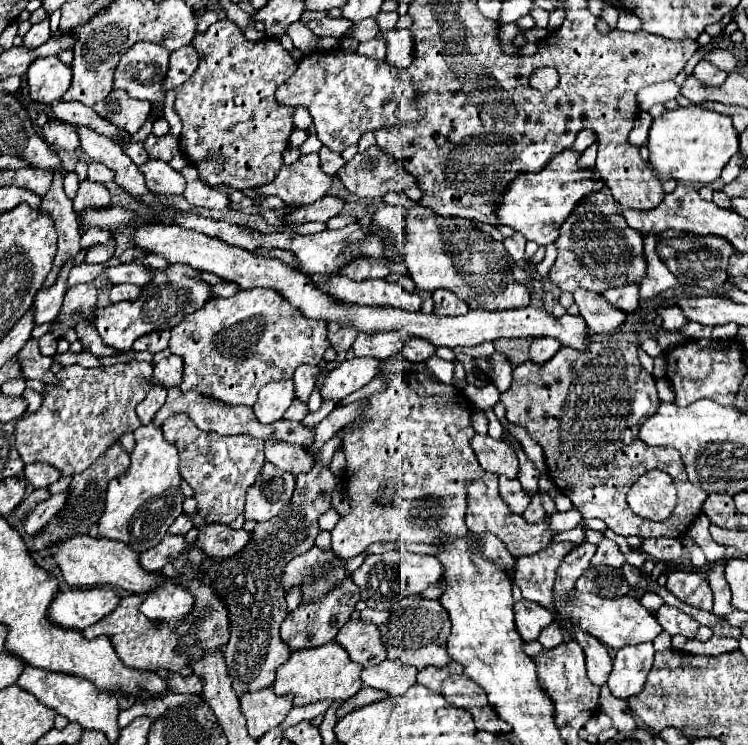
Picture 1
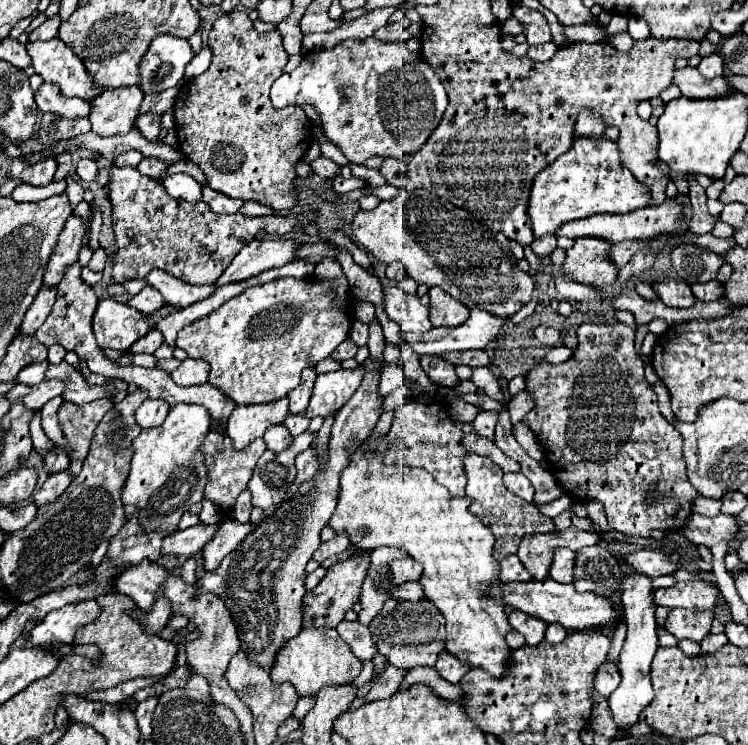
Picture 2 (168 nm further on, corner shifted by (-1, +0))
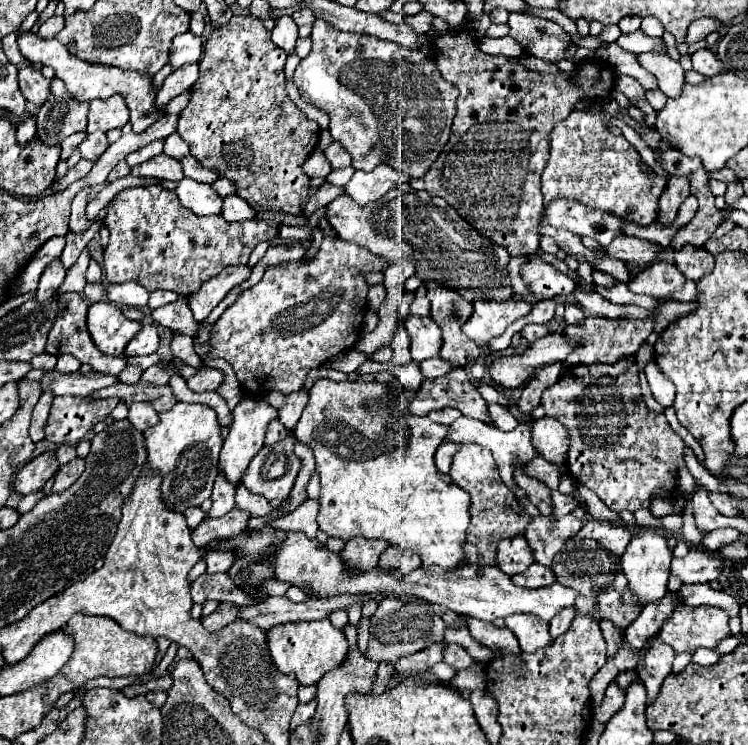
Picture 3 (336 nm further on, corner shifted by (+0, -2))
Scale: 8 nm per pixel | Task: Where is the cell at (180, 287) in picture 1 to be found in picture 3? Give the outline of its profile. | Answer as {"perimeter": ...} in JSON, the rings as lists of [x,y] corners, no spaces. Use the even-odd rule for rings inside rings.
{"perimeter":[[[98,301],[88,307],[90,337],[106,355],[124,355],[126,345],[140,331],[140,327],[142,323],[124,317],[122,309],[110,301]]]}

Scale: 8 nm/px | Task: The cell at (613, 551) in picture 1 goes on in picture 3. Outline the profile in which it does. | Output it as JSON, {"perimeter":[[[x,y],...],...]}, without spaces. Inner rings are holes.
{"perimeter":[[[690,549],[686,557],[672,559],[670,575],[682,579],[682,583],[708,583],[720,575],[724,561],[718,555],[710,555],[702,549]]]}

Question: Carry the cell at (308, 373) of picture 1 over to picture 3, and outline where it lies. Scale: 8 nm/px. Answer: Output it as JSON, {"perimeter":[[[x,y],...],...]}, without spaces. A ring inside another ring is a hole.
{"perimeter":[[[300,389],[300,391],[294,391],[286,397],[278,397],[278,393],[270,393],[264,397],[266,401],[270,401],[270,405],[274,405],[278,409],[278,419],[280,423],[286,427],[286,429],[294,429],[294,425],[298,423],[306,403],[308,403],[308,391]]]}

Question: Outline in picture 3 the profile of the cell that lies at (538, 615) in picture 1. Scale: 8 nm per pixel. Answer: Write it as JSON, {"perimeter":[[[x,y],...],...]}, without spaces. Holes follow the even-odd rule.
{"perimeter":[[[510,615],[510,617],[506,617],[506,627],[518,637],[520,649],[526,653],[542,649],[542,647],[550,645],[550,641],[552,641],[552,637],[548,633],[548,623],[538,621],[538,617]]]}

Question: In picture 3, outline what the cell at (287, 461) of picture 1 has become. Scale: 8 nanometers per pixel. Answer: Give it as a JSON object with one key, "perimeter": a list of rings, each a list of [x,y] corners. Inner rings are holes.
{"perimeter":[[[274,419],[274,421],[270,421],[270,425],[268,425],[266,441],[264,441],[264,443],[270,447],[270,445],[274,445],[274,443],[286,439],[286,437],[288,437],[288,429],[286,429],[278,419]]]}

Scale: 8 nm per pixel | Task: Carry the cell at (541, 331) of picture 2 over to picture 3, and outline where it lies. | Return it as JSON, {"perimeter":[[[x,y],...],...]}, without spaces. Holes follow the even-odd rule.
{"perimeter":[[[526,325],[520,333],[524,335],[524,339],[526,339],[528,343],[534,343],[536,339],[546,337],[550,331],[548,331],[548,327],[546,327],[546,325]]]}

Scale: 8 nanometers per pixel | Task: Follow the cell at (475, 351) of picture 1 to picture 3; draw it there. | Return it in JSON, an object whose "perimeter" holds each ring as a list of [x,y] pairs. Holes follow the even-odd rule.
{"perimeter":[[[430,357],[430,359],[420,363],[422,375],[432,377],[432,379],[436,379],[440,375],[446,375],[450,369],[452,369],[452,363],[446,363],[446,359],[442,359],[442,357]]]}

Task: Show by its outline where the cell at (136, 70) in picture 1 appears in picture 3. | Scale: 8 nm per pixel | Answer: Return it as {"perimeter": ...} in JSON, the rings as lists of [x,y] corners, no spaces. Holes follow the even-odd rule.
{"perimeter":[[[190,31],[176,35],[172,45],[170,45],[170,57],[168,57],[168,65],[172,65],[172,69],[180,69],[188,63],[198,63],[202,57],[202,39],[194,37]]]}

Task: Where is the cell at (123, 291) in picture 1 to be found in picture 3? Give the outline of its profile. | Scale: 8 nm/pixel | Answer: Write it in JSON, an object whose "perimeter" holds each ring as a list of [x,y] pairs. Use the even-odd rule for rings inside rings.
{"perimeter":[[[178,297],[174,303],[168,303],[168,305],[162,305],[162,307],[154,309],[152,311],[152,319],[158,325],[170,327],[172,331],[178,331],[182,335],[196,337],[198,323],[194,321],[194,317],[190,313],[190,307],[188,307],[186,297]]]}

